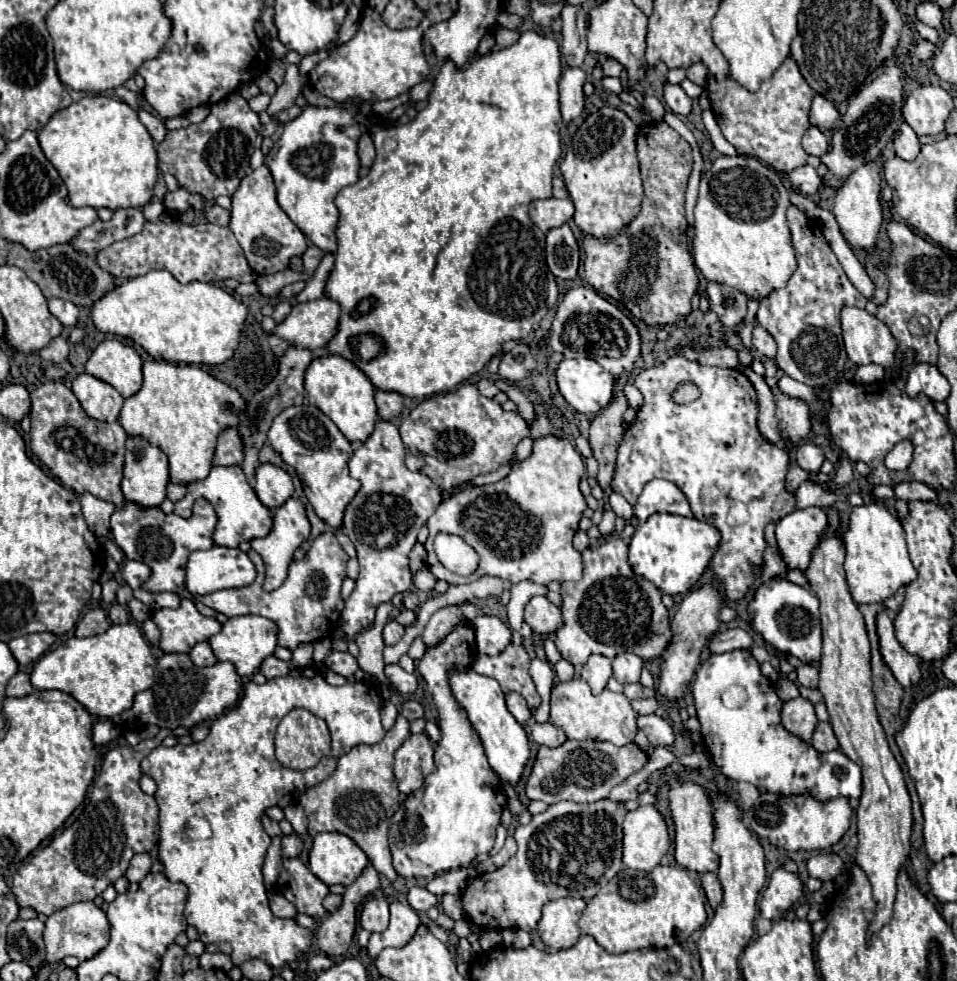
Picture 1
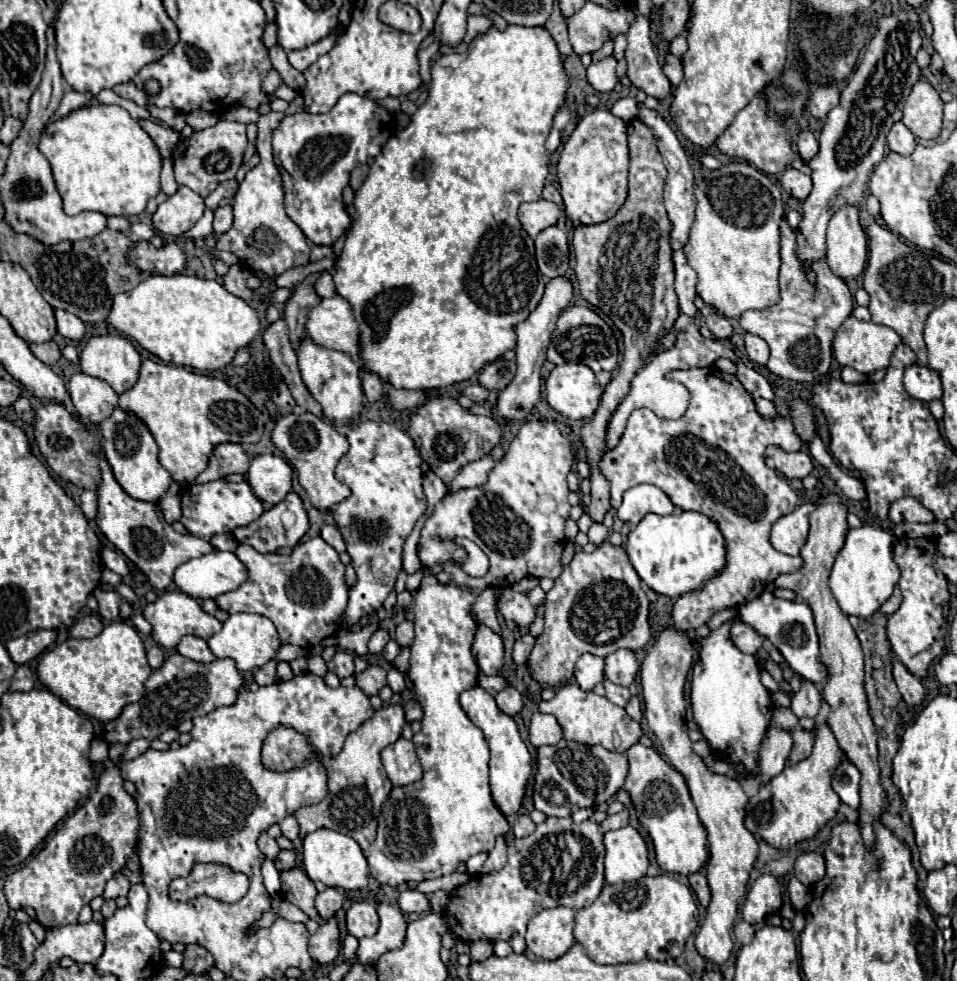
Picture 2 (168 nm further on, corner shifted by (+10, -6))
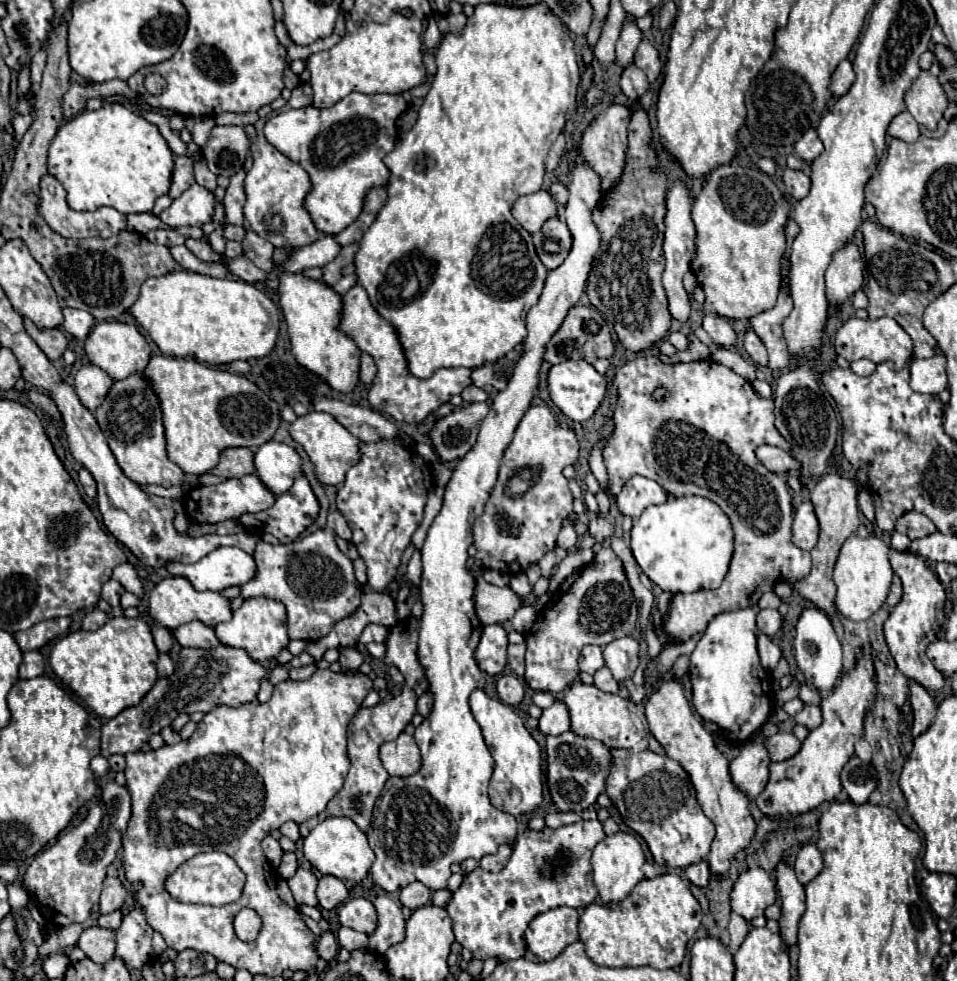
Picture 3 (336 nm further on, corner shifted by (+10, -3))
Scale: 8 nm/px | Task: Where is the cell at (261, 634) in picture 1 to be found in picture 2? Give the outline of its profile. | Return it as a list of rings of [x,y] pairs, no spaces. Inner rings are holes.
[[[232,614],[232,616],[228,616],[222,630],[218,634],[210,636],[206,642],[216,658],[232,658],[236,662],[238,672],[248,672],[248,670],[260,668],[262,664],[272,660],[276,650],[280,648],[280,640],[278,640],[278,632],[276,632],[274,624],[260,614]]]

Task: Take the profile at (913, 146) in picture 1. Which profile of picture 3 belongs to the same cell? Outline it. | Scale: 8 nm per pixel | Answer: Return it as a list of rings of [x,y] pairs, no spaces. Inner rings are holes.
[[[902,111],[890,121],[888,135],[896,137],[896,139],[902,139],[902,141],[908,141],[908,143],[914,143],[918,139],[918,135],[920,135],[918,123],[914,121],[914,117],[910,117],[908,111]]]

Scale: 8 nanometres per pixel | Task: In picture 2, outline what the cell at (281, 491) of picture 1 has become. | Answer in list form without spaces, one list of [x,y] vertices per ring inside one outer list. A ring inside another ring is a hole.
[[[256,456],[246,476],[258,500],[272,506],[282,502],[286,494],[292,490],[292,468],[280,456]]]

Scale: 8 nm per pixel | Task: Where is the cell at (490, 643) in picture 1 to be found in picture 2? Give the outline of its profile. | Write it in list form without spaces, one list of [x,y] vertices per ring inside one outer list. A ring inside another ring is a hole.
[[[480,624],[478,632],[474,636],[472,652],[476,654],[476,662],[484,674],[496,674],[504,660],[504,646],[502,638],[490,630],[488,626]]]

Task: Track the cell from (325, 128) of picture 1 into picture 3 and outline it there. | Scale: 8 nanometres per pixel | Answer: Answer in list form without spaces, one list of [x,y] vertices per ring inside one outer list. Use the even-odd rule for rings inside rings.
[[[350,93],[342,101],[338,101],[330,109],[316,109],[312,105],[302,109],[290,109],[282,111],[268,119],[264,125],[266,139],[288,159],[300,163],[310,179],[312,179],[312,191],[308,193],[304,205],[314,221],[314,225],[328,235],[338,235],[342,229],[346,229],[362,211],[364,197],[372,187],[384,187],[388,183],[390,171],[384,165],[384,155],[390,153],[396,145],[396,119],[408,109],[408,101],[402,95],[364,95],[364,93]]]

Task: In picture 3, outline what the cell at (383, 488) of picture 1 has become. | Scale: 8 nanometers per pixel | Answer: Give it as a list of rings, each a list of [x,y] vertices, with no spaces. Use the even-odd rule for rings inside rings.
[[[400,439],[362,443],[360,461],[346,473],[342,487],[338,489],[336,505],[348,519],[352,529],[352,543],[368,567],[368,583],[382,593],[400,567],[404,549],[412,543],[412,533],[420,527],[424,517],[424,505],[434,475],[428,463],[416,453],[416,449],[402,447]]]

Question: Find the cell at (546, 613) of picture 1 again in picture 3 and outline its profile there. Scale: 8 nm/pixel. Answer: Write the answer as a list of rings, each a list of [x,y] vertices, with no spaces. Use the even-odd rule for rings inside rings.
[[[482,575],[476,577],[474,607],[482,625],[504,623],[512,619],[512,615],[520,605],[522,605],[522,599],[510,587],[496,587],[484,581]]]

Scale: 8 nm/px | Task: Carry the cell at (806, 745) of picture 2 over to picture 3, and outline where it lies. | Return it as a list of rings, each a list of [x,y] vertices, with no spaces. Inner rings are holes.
[[[776,733],[764,741],[766,749],[770,749],[772,761],[784,761],[794,757],[800,751],[800,741],[792,733]]]

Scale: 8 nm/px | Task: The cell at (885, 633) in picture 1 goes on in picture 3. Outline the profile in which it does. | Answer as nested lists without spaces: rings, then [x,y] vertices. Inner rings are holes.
[[[910,681],[910,703],[912,703],[912,711],[914,711],[912,737],[916,739],[922,733],[926,733],[926,729],[934,721],[936,703],[934,703],[934,697],[922,685],[918,685],[914,681]]]

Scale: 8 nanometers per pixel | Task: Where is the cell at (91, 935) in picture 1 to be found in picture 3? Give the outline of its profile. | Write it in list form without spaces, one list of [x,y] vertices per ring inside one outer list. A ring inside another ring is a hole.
[[[90,927],[86,929],[80,939],[78,939],[78,947],[88,955],[88,959],[92,959],[94,963],[106,963],[110,959],[114,959],[114,951],[116,951],[116,933],[110,929],[102,929],[102,927]]]

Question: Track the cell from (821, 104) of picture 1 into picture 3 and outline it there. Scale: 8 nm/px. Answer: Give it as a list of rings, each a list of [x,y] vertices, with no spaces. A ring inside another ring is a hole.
[[[844,59],[832,75],[830,91],[834,97],[842,97],[850,89],[852,83],[854,83],[854,69],[852,69],[852,63],[848,59]]]

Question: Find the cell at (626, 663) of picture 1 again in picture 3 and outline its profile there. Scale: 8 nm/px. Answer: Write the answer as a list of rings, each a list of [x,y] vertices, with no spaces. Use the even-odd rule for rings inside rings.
[[[630,635],[614,639],[604,647],[604,661],[616,681],[630,679],[638,667],[638,641]]]

